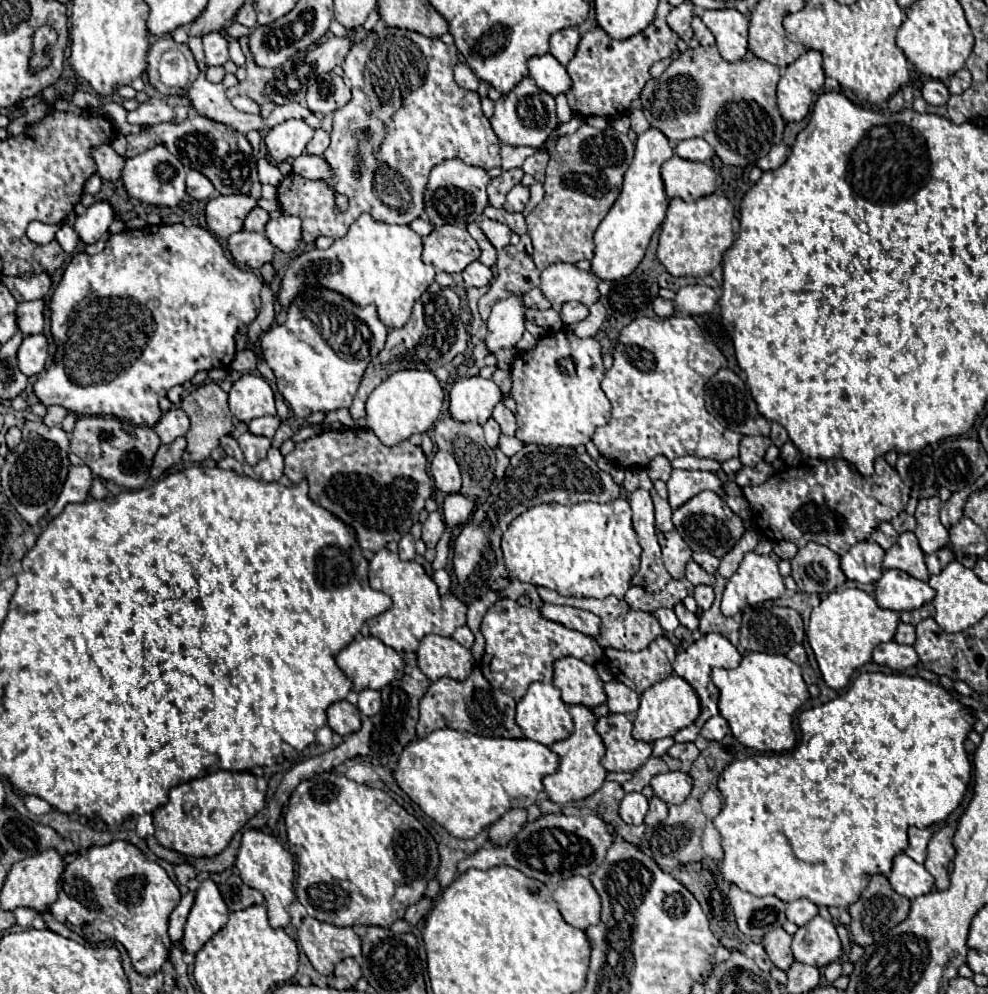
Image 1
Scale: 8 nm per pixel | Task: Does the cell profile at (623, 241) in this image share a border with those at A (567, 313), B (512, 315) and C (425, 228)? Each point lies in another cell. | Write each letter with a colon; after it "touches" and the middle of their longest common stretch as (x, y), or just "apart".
A: apart
B: apart
C: apart

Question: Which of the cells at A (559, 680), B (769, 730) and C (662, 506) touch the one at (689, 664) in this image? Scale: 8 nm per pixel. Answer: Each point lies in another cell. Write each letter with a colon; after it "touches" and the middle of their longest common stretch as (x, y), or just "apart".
A: apart
B: touches (714, 683)
C: apart

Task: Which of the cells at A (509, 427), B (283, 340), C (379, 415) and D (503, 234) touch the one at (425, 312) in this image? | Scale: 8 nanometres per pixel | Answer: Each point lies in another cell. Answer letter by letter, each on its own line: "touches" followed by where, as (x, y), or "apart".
A: apart
B: touches (367, 366)
C: touches (386, 378)
D: apart

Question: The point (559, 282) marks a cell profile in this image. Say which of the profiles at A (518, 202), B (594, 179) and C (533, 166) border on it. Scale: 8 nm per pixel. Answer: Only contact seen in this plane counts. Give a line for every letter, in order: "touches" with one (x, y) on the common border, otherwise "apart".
A: apart
B: touches (558, 262)
C: apart

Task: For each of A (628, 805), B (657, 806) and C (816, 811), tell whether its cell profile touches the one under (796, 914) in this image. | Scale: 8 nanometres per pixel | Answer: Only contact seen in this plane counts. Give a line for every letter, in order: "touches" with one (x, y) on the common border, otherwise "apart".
A: apart
B: apart
C: touches (804, 898)

